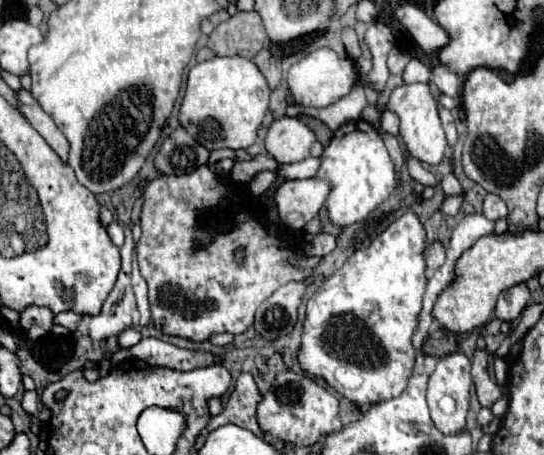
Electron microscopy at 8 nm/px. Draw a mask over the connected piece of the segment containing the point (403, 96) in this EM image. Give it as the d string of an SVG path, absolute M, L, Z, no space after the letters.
M403 83L399 87L393 89L385 109L393 111L399 117L399 135L403 137L409 153L427 163L427 165L437 165L443 161L445 151L447 151L447 139L445 139L445 131L441 127L439 121L439 113L437 113L437 101L431 93L431 87L427 83Z

